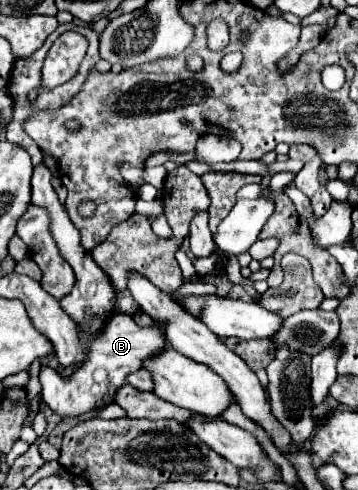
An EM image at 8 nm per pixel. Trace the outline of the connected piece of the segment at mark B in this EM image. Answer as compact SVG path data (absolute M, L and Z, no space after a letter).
M113 315L105 325L103 333L91 339L89 361L85 367L77 369L69 379L63 379L57 371L49 367L41 367L41 397L51 411L55 411L61 419L87 415L107 403L113 403L115 393L127 385L127 375L135 373L143 367L145 359L151 359L165 351L169 345L165 337L165 329L161 321L153 321L149 327L139 327L129 315Z

